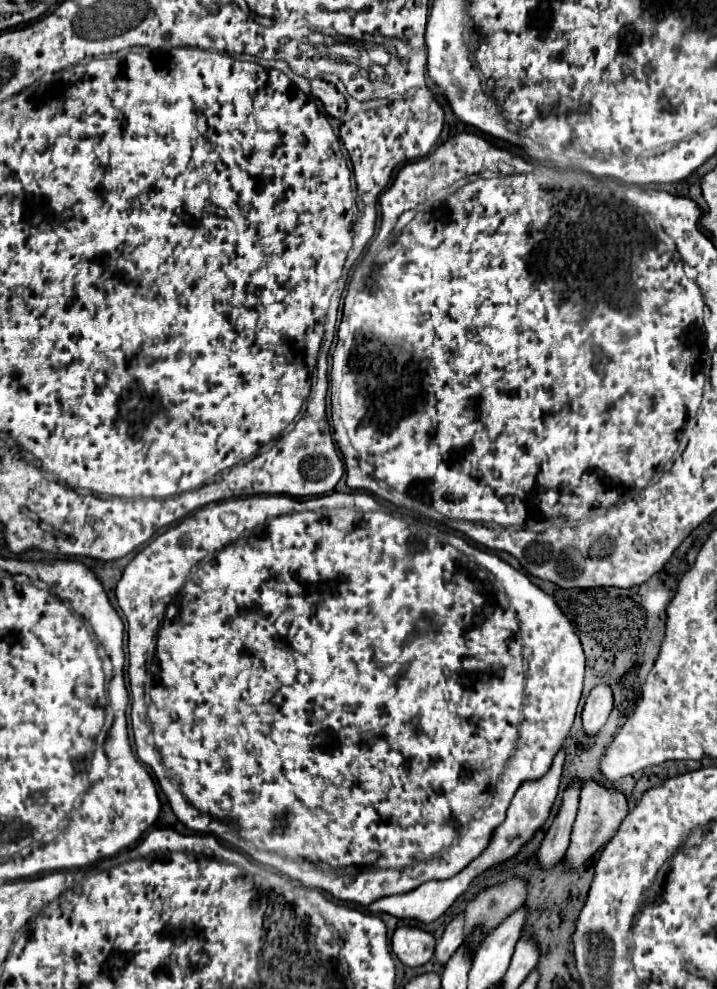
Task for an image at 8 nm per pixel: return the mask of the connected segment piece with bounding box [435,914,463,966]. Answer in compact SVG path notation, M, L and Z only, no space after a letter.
M459 914L445 930L443 938L435 946L435 960L439 964L447 964L451 954L463 944L463 914Z

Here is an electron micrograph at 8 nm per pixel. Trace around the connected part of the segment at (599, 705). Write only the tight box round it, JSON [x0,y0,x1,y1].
[581,684,613,738]

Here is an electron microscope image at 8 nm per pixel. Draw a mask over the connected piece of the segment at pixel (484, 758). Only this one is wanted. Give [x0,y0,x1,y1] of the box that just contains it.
[115,492,585,906]

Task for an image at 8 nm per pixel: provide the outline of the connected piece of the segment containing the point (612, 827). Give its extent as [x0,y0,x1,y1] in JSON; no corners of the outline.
[565,782,627,870]

